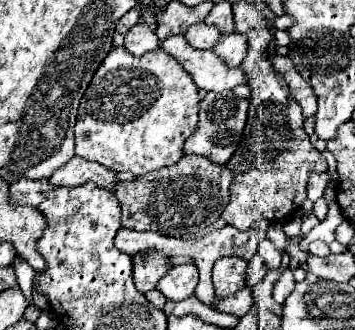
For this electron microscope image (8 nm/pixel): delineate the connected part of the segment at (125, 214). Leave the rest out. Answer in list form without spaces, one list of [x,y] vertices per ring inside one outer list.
[[[183,156],[175,166],[159,168],[135,182],[121,182],[115,196],[121,204],[121,224],[131,230],[155,230],[163,236],[183,238],[195,234],[219,220],[229,204],[233,172],[203,156]]]

